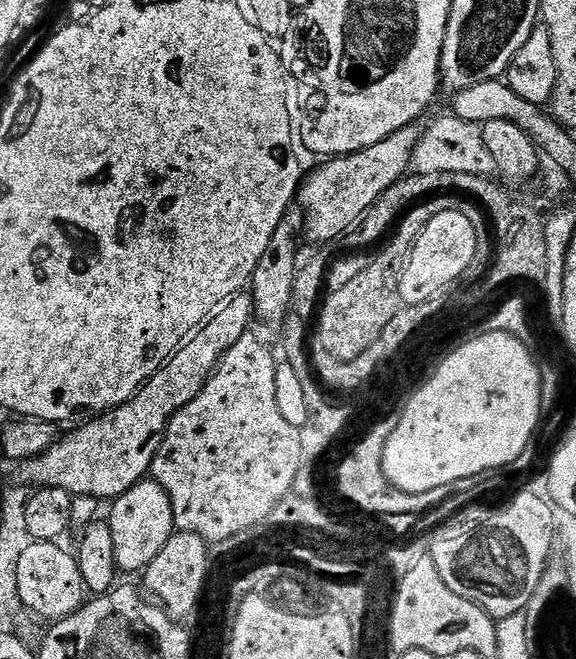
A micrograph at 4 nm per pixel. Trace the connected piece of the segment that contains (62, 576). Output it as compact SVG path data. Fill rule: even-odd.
M33 542L18 563L18 594L23 607L47 622L64 620L86 603L86 589L75 555L56 542Z

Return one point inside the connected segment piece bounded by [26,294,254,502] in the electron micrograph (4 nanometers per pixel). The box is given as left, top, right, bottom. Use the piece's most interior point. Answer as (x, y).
(102, 459)

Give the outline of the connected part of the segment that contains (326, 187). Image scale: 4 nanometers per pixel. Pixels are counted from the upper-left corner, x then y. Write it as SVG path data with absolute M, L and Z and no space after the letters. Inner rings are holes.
M408 125L388 135L374 146L348 156L323 161L320 169L305 177L298 193L298 206L303 215L305 237L318 246L337 241L398 180L403 180L413 167L414 153L421 129ZM408 168L408 169L407 169ZM300 204L300 205L299 205Z

